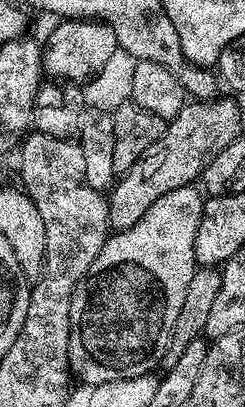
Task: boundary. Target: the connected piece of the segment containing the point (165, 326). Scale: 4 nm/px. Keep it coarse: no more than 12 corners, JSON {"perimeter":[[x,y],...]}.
{"perimeter":[[206,197],[155,198],[71,298],[86,386],[160,365]]}

